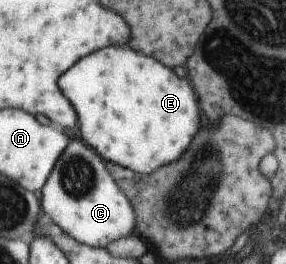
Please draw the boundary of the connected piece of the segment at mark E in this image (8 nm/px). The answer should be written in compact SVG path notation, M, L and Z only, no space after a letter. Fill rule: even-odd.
M127 44L112 45L86 55L58 78L58 87L72 103L83 141L106 162L131 169L138 174L150 174L162 165L178 161L190 147L194 135L204 127L198 95L187 77L180 78L173 68L144 55Z

